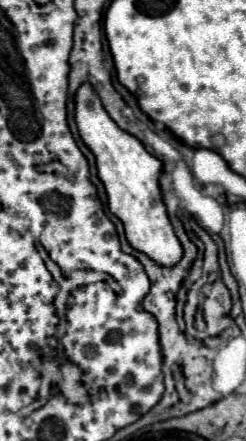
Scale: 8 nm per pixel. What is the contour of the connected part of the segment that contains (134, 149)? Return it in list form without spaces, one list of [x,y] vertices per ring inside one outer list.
[[[90,84],[80,86],[76,94],[76,124],[80,138],[96,156],[98,178],[104,182],[108,208],[124,224],[124,234],[130,246],[146,254],[160,266],[172,268],[172,264],[178,264],[184,250],[170,226],[166,206],[162,202],[158,184],[162,162],[156,156],[152,156],[138,138],[120,130],[114,124],[114,120],[106,114],[106,110],[100,104],[100,98],[96,96]]]

